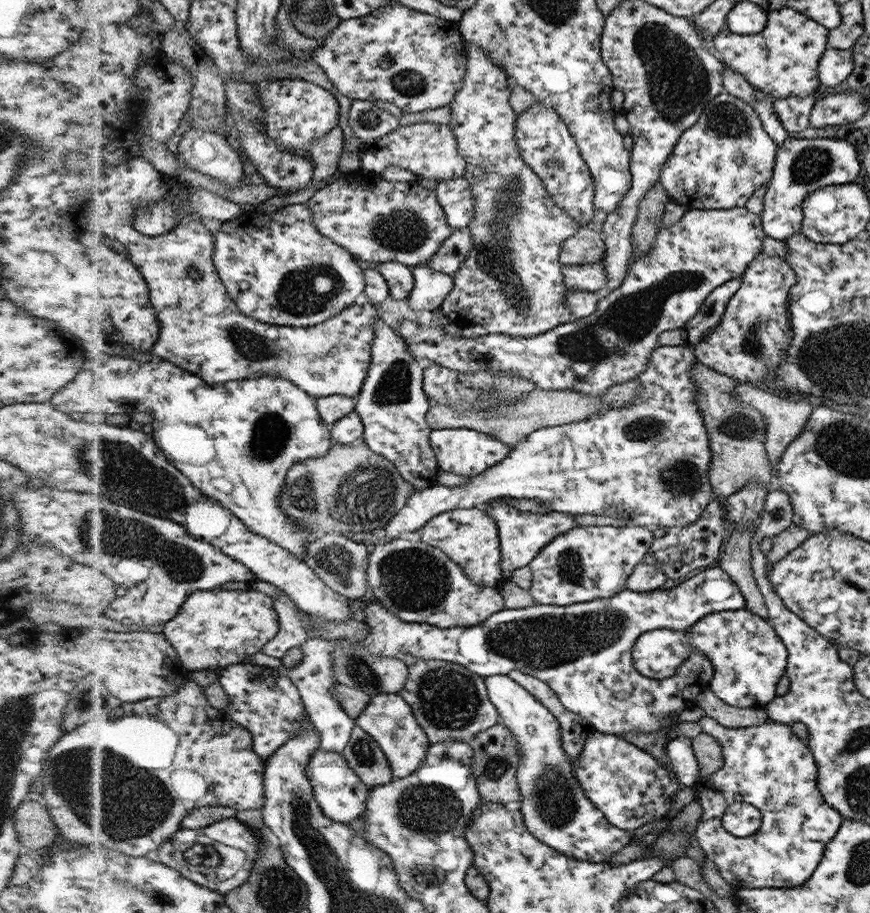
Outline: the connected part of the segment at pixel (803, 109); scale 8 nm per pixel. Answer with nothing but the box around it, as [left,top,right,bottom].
[773,96,817,132]

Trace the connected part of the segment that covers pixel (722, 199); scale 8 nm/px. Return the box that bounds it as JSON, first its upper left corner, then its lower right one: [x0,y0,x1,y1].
[658,92,779,210]

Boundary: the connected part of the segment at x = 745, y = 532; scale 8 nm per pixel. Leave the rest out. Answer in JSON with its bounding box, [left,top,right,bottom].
[719,525,769,619]

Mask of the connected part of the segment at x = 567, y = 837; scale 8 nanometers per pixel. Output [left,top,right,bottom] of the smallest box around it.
[486,675,635,863]

